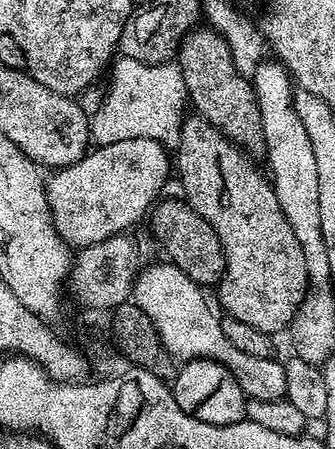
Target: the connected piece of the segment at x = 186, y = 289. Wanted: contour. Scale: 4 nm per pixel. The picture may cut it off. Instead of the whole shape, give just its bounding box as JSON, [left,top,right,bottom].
[131,261,286,402]

